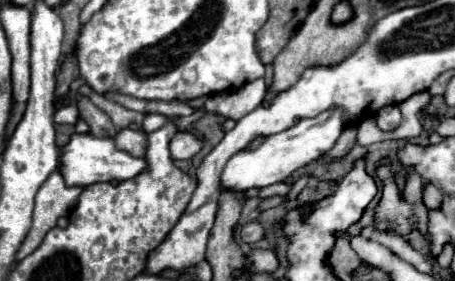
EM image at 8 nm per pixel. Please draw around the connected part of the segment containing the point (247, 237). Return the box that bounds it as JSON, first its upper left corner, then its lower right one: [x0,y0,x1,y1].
[239,221,265,243]

